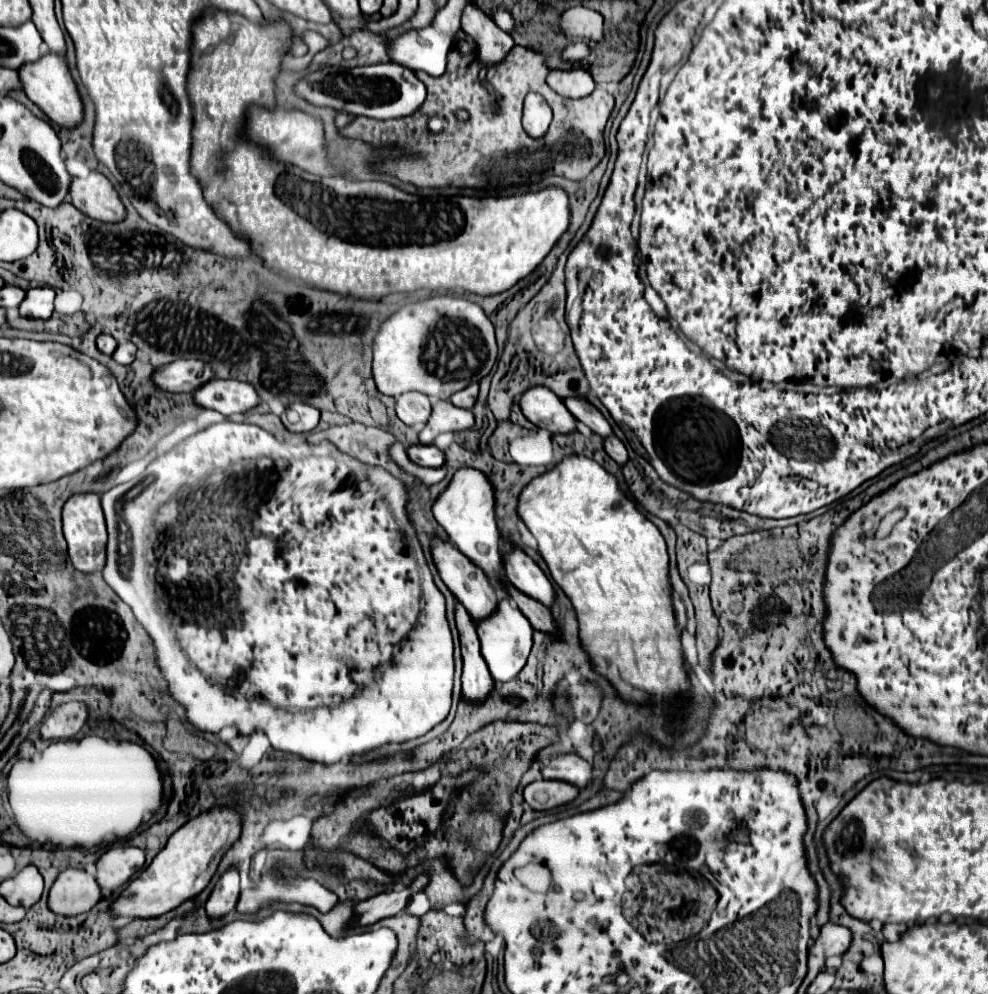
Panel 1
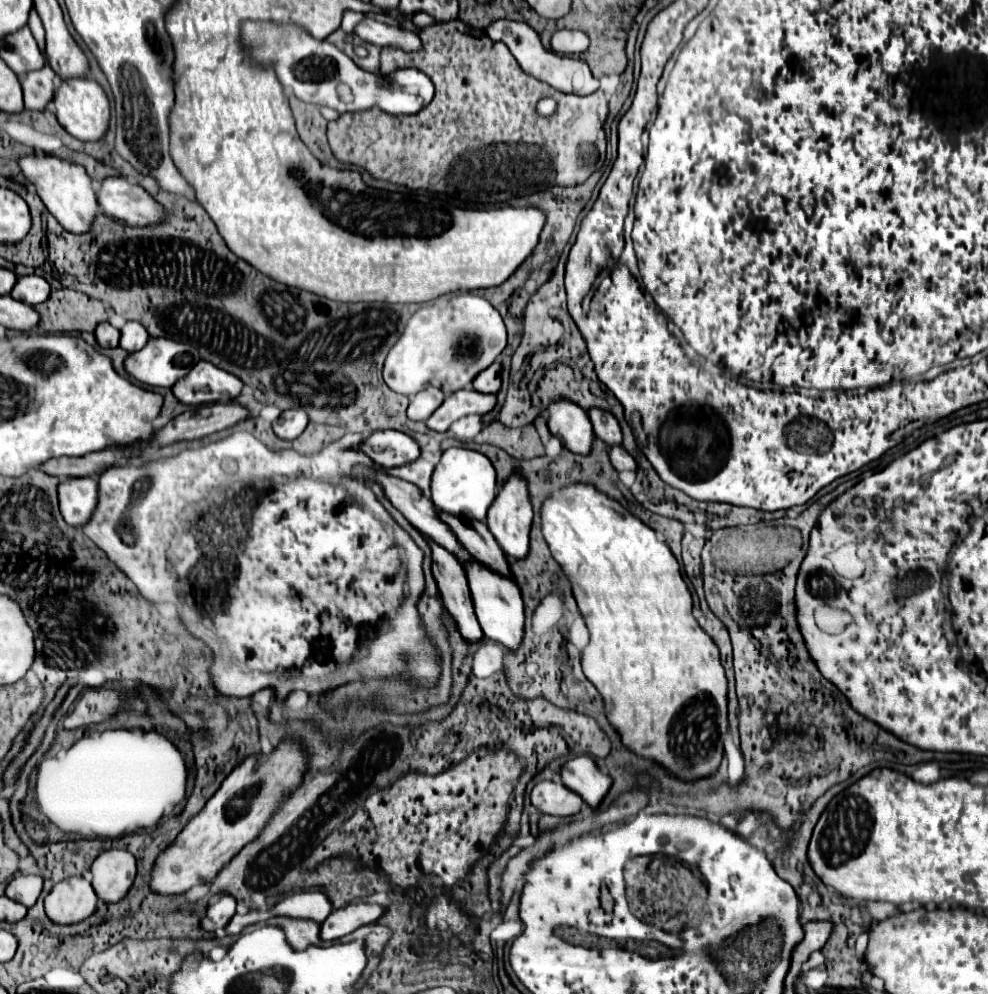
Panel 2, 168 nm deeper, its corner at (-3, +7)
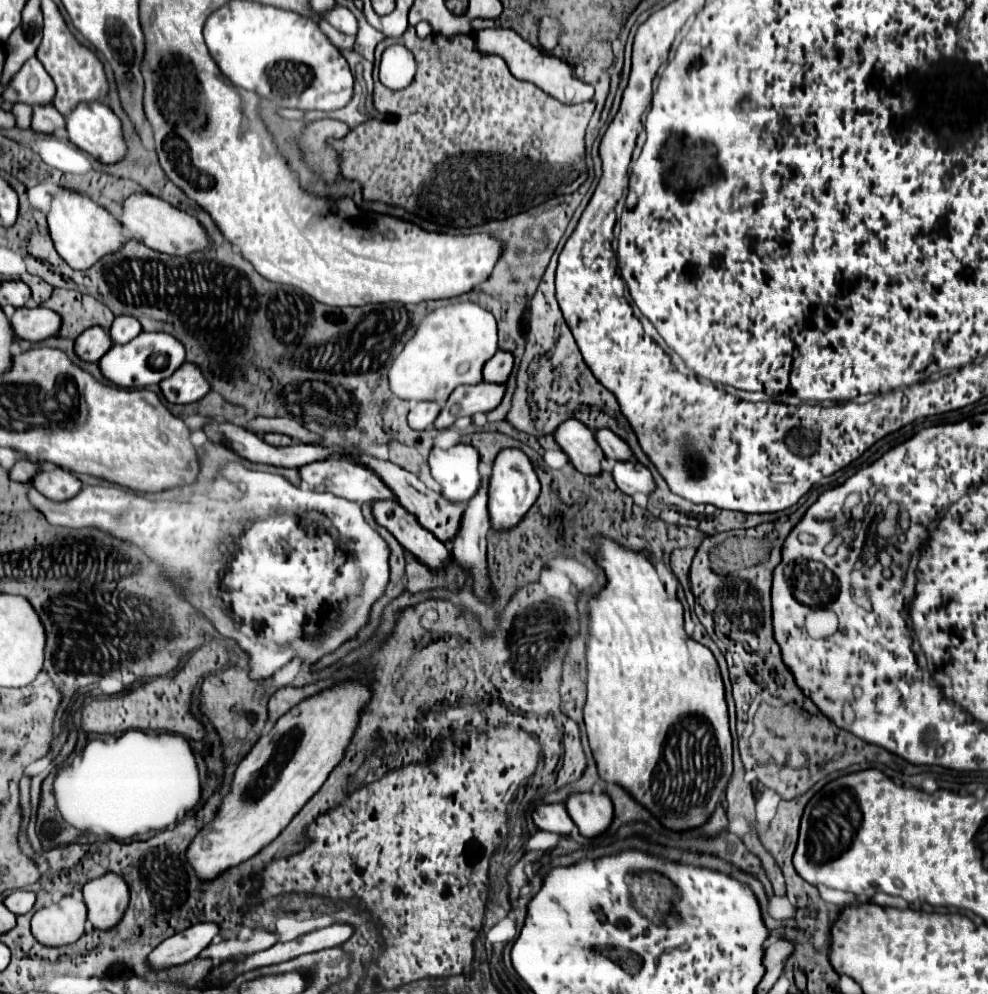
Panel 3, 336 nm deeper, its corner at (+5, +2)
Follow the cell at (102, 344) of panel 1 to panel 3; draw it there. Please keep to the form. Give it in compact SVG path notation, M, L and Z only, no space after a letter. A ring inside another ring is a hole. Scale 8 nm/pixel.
M92 326L84 330L80 338L76 338L76 354L86 362L98 362L110 348L112 348L112 342L106 330L102 330L100 326Z

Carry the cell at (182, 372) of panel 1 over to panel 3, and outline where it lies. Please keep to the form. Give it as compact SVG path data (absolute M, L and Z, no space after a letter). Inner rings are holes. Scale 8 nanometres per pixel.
M140 332L132 342L124 346L116 346L100 358L100 370L104 378L120 388L146 388L152 384L160 384L164 378L172 376L186 362L184 346L172 338L170 334L160 332Z

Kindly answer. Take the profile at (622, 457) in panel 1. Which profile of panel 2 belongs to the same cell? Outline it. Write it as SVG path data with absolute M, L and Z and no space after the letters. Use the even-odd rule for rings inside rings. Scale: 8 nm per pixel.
M612 447L610 449L610 461L612 461L612 465L614 465L616 471L628 469L628 471L634 471L636 473L636 469L638 469L634 457L630 453L626 453L624 447Z

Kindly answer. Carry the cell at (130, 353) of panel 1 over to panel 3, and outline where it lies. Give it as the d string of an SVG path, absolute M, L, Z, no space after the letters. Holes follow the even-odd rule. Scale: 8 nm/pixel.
M118 316L110 328L110 336L114 340L114 344L124 344L130 342L132 338L136 338L142 332L140 322L136 322L136 318L128 318L128 316Z

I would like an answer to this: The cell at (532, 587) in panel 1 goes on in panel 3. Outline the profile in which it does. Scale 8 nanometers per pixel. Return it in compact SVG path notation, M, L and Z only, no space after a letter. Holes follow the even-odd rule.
M514 448L502 450L494 460L490 482L488 482L488 512L490 512L492 528L496 532L506 532L514 528L532 508L538 494L540 494L540 482L536 478L536 472L532 470L532 462L528 460L528 456Z

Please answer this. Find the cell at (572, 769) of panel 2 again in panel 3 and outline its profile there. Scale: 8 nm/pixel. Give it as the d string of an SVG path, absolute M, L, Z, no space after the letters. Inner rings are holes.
M574 792L566 800L566 810L586 838L598 836L612 822L612 802L608 794Z

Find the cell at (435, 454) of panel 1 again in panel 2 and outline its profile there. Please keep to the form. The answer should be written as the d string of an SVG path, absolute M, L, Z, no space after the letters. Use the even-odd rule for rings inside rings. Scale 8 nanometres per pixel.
M374 431L358 447L380 467L400 467L420 457L418 443L402 431Z

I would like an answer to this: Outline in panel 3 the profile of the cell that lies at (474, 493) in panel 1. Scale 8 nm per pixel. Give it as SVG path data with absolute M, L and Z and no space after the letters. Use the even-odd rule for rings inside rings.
M456 444L448 450L432 448L430 474L440 484L442 496L454 504L466 504L480 488L478 454L468 444Z

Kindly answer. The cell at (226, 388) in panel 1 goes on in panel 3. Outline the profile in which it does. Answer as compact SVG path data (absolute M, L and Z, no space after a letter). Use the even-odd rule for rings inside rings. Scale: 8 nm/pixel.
M186 362L172 378L160 382L162 394L170 404L192 404L210 392L210 384L198 366Z

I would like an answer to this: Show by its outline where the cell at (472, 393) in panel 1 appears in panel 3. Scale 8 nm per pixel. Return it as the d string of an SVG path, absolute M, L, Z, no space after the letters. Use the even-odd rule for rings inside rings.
M498 350L482 368L482 376L484 376L484 382L490 382L490 384L504 384L510 376L510 370L512 370L512 354L510 352L502 352Z

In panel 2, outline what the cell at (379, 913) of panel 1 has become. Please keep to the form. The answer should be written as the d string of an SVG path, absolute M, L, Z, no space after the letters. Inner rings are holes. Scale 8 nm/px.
M350 903L342 909L332 911L332 917L328 917L320 925L320 939L322 941L334 941L340 939L352 931L356 931L362 925L368 925L376 921L384 913L384 907L380 905L366 905L366 903Z

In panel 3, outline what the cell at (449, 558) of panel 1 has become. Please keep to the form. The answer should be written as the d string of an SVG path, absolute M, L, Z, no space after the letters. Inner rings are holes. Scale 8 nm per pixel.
M328 458L324 462L312 462L300 468L300 478L316 492L330 492L334 496L352 500L352 502L378 502L378 500L392 500L396 502L394 492L382 482L382 478L372 472L368 466L354 462L352 458Z

